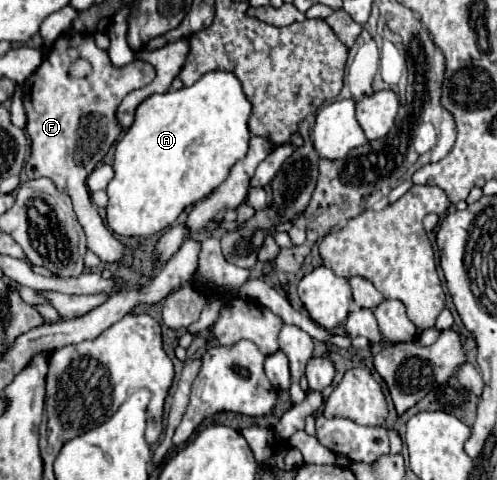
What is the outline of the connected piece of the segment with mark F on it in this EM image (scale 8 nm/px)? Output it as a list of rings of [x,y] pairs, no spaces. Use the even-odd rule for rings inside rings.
[[[69,29],[53,43],[39,69],[23,83],[23,105],[29,119],[25,129],[33,139],[31,157],[25,163],[25,173],[29,179],[49,177],[55,183],[57,191],[71,197],[75,215],[87,237],[87,247],[101,261],[119,261],[123,257],[123,243],[119,243],[115,235],[103,225],[97,207],[89,199],[85,181],[123,131],[121,125],[117,125],[117,105],[127,93],[149,85],[153,77],[155,69],[145,61],[133,61],[125,67],[113,67],[107,51],[101,51],[95,45],[93,35]],[[77,57],[85,57],[93,65],[91,75],[85,79],[67,77],[69,65]]]

